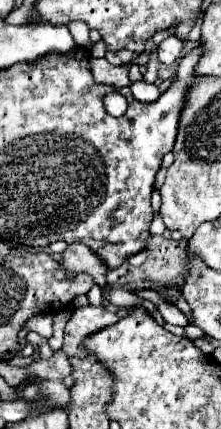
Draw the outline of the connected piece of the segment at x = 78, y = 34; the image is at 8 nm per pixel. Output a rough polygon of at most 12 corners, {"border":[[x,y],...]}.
{"border":[[73,21],[67,27],[78,46],[89,47],[90,29]]}

